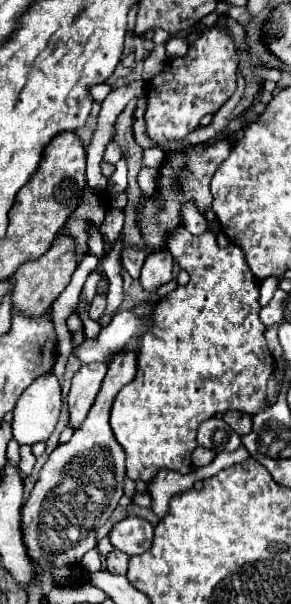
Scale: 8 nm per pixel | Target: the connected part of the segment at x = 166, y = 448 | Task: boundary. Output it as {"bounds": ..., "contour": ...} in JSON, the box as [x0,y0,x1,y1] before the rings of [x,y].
{"bounds":[109,226,275,482],"contour":[[[183,226],[175,228],[171,236],[167,236],[165,244],[177,264],[191,278],[187,286],[177,286],[157,302],[151,316],[153,324],[141,336],[137,350],[135,380],[115,396],[109,420],[117,442],[125,450],[127,476],[143,482],[151,482],[163,468],[189,474],[191,454],[197,448],[197,426],[227,410],[241,410],[251,416],[261,412],[265,408],[267,380],[275,370],[275,360],[265,342],[265,326],[259,320],[259,284],[245,262],[243,250],[235,244],[219,248],[211,230],[191,236]]]}

